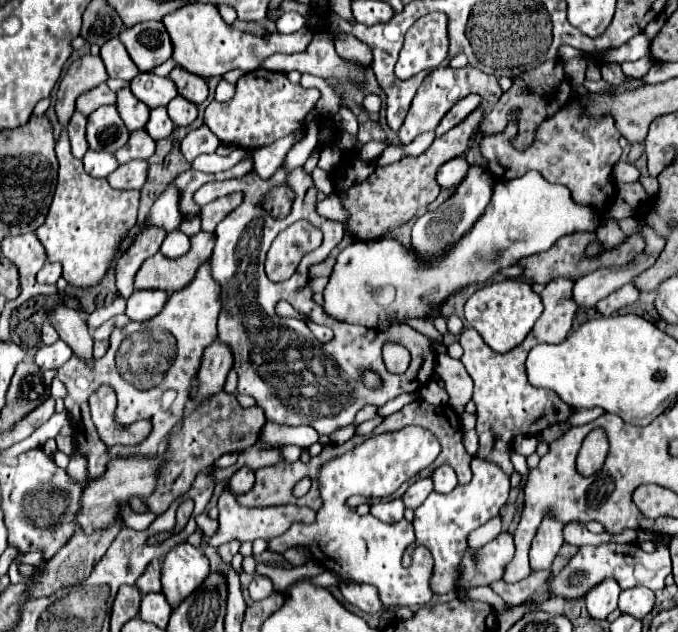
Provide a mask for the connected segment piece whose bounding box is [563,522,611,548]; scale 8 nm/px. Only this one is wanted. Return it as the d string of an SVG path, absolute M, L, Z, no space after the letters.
M569 522L569 524L565 524L565 530L563 530L563 536L565 536L565 542L567 544L573 544L573 546L577 546L577 548L581 548L581 546L587 546L587 544L591 544L591 546L597 546L597 544L601 544L601 542L609 542L611 540L611 536L609 534L591 534L583 524L579 524L579 522Z

